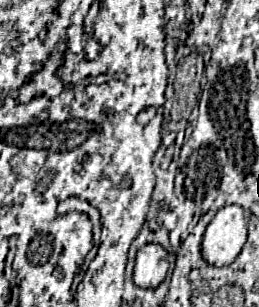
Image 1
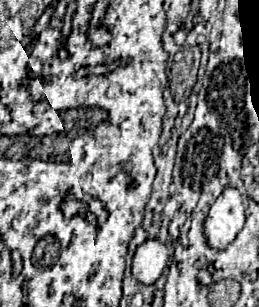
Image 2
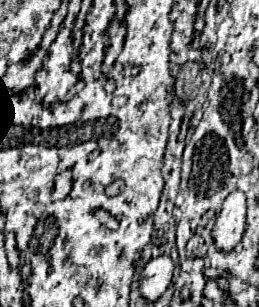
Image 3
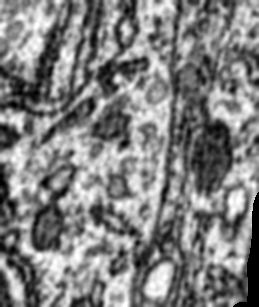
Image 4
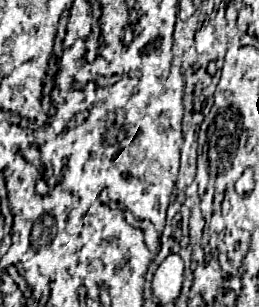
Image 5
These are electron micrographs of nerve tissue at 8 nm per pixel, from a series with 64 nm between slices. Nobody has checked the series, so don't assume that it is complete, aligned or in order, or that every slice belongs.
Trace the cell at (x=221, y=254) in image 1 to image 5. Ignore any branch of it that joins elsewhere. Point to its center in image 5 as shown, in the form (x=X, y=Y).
(x=245, y=184)

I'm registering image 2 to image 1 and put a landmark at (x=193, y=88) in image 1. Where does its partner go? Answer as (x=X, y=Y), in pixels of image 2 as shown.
(x=189, y=78)

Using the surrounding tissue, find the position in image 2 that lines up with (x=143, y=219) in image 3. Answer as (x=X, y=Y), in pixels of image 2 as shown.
(x=139, y=209)

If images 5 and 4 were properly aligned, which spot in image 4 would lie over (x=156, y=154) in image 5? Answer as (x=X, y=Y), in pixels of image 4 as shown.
(x=149, y=164)

